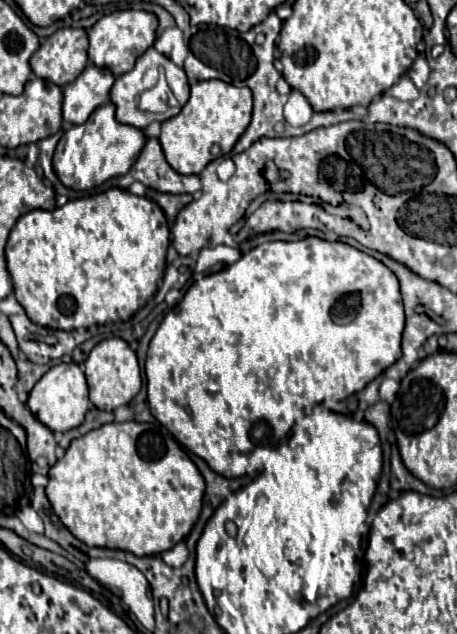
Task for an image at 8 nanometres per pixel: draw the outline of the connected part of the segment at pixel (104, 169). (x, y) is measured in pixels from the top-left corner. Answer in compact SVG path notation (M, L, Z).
M105 104L97 108L85 124L71 126L61 136L53 156L53 170L67 188L91 190L95 186L101 186L109 178L129 172L133 160L137 160L137 152L141 152L141 144L145 144L143 132L133 126L117 122L115 106Z

